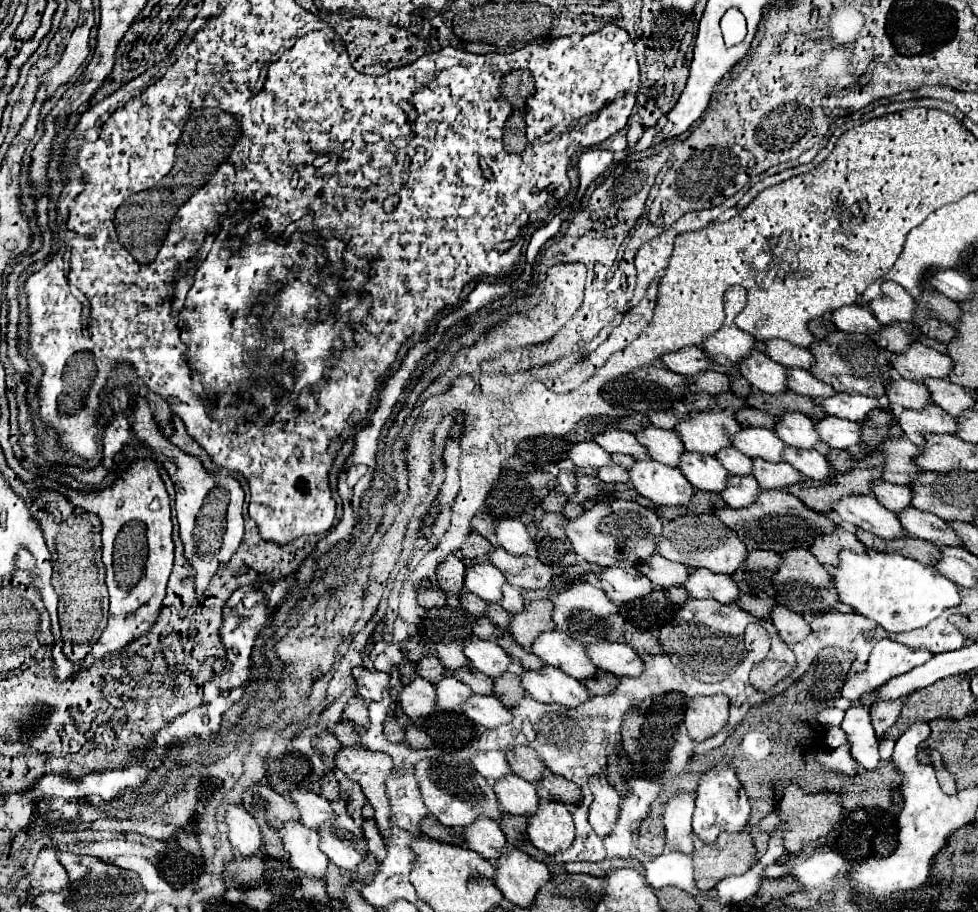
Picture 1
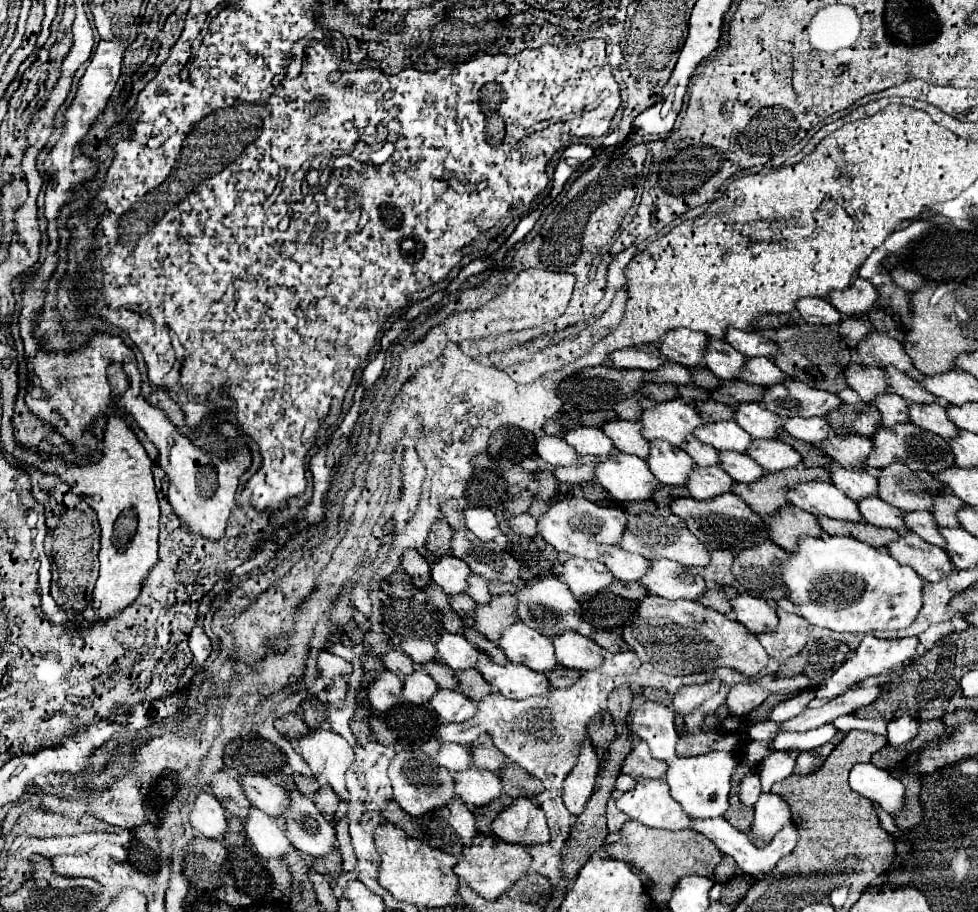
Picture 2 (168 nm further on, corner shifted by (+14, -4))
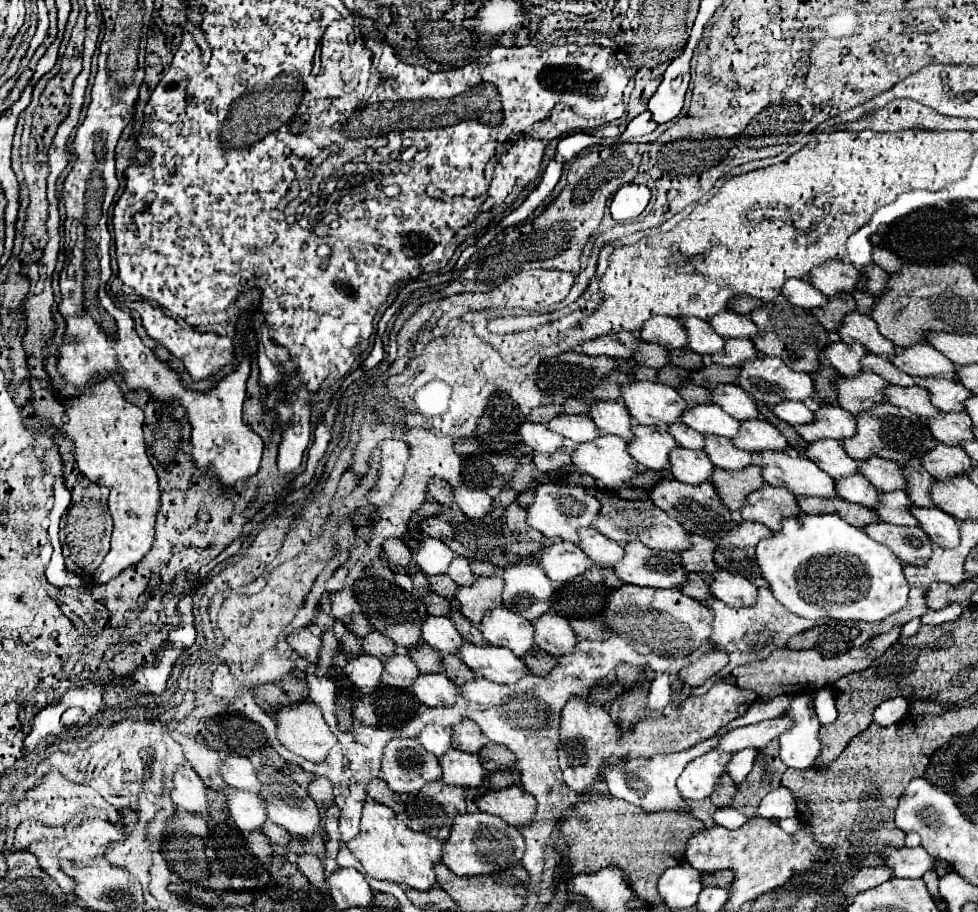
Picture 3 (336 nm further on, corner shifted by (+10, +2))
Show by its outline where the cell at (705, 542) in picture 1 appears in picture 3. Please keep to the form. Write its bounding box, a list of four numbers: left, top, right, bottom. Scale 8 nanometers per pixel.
[593,492,689,552]

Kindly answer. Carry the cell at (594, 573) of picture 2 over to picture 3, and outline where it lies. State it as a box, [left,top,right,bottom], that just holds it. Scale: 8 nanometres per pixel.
[539,542,593,586]

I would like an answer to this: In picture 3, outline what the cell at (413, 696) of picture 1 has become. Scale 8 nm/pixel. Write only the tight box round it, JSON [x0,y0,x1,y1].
[343,654,383,692]

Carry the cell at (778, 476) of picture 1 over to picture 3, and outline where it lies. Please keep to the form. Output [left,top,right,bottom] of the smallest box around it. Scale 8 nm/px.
[703,434,751,470]

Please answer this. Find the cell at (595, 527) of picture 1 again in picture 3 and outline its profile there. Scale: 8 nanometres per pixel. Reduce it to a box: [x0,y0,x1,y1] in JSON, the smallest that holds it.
[527,484,599,542]

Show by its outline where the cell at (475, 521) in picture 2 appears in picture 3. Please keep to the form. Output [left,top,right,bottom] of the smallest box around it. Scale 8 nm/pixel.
[453,486,493,518]

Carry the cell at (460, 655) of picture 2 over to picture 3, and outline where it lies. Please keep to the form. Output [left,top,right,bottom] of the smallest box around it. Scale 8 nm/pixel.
[421,616,463,654]

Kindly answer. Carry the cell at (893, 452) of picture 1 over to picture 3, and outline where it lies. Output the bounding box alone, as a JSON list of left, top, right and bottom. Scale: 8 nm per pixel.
[797,404,855,442]

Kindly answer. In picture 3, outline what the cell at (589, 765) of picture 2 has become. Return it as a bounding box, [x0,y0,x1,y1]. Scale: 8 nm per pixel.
[559,680,757,794]

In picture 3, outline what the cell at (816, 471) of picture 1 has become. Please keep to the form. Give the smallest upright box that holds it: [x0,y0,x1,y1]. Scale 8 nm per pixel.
[731,418,787,452]

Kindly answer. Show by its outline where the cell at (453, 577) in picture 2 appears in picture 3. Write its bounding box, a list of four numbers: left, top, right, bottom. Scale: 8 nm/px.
[413,536,453,574]

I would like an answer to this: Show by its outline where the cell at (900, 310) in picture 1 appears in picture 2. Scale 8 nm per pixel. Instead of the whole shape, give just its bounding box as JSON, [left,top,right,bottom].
[829,278,879,316]

